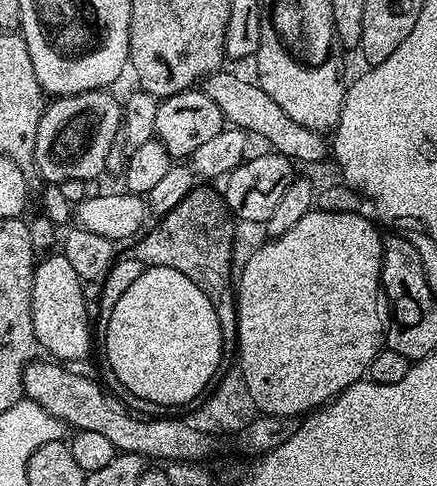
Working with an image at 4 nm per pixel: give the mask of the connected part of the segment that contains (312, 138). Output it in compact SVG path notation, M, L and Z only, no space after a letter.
M220 69L208 75L205 80L205 90L210 99L221 109L224 120L232 128L239 128L250 133L252 136L260 135L265 137L265 141L271 143L272 152L278 153L292 161L300 161L304 164L317 163L326 160L329 155L329 143L327 143L320 132L313 129L305 129L265 93L265 89L259 87L258 82L242 79L239 75L234 75L228 69Z

